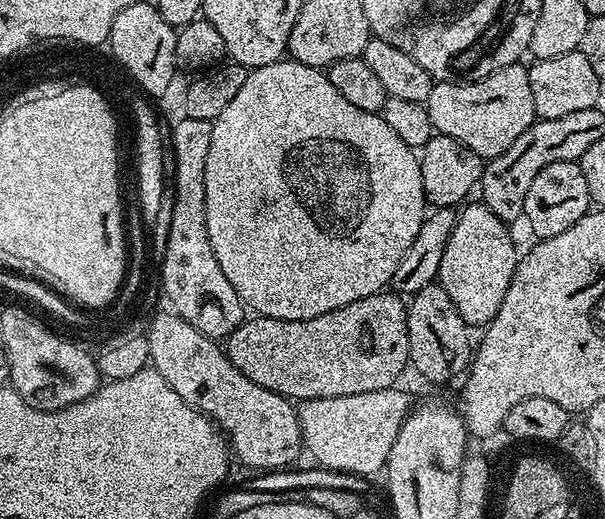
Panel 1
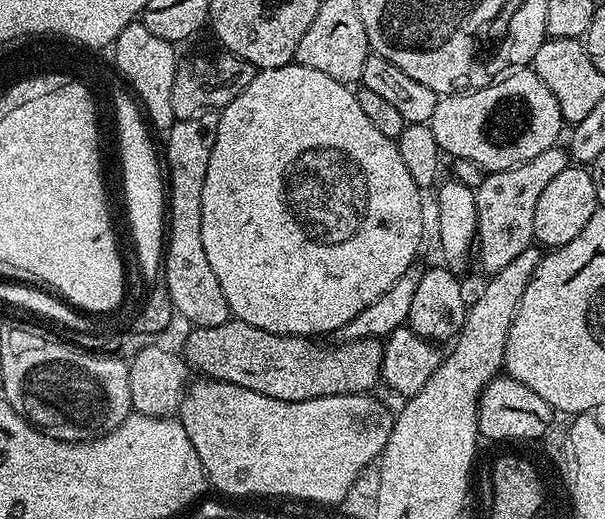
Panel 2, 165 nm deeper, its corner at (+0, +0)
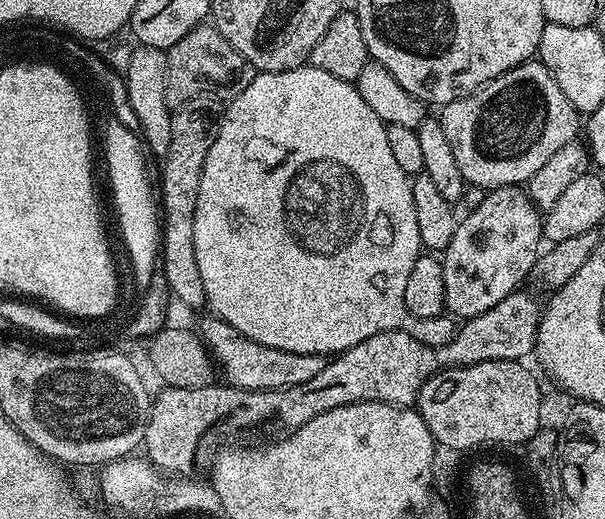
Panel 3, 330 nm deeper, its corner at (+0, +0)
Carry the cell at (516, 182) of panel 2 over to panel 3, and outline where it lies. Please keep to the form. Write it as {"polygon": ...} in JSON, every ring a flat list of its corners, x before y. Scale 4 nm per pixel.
{"polygon":[[520,186,485,191,482,202,478,202,478,206,471,208,467,214,469,216,465,220,463,217,457,223,454,238,450,238,450,246,446,246,442,253,442,278,446,286,444,306,456,318,486,314,486,310,498,306,502,298,517,291,523,285,520,283,531,277,532,267,536,265,536,258,542,251,544,234,542,213]]}

